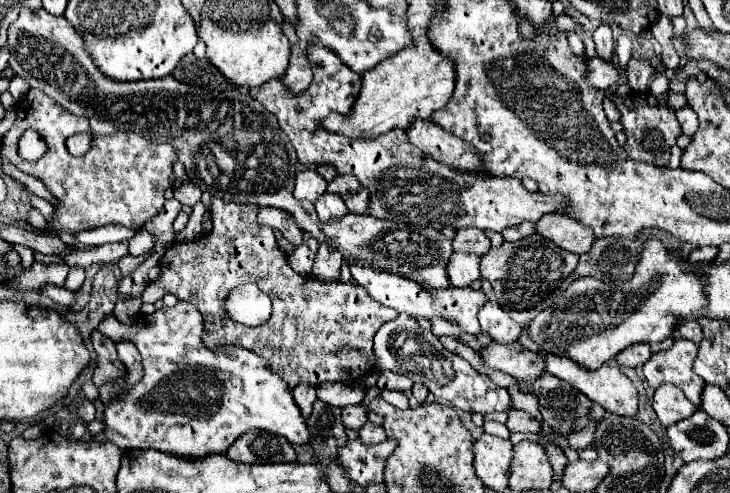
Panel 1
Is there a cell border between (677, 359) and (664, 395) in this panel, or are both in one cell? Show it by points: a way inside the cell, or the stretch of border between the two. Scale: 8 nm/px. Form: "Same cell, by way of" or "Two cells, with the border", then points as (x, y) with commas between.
Two cells, with the border (655, 389), (666, 383), (675, 385), (683, 391), (683, 394), (698, 409)

